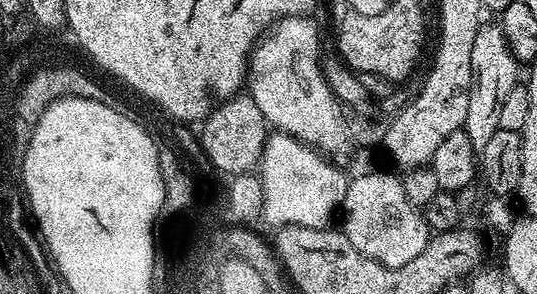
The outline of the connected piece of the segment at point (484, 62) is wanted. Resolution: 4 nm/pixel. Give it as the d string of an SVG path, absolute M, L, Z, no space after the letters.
M479 22L476 37L472 41L474 81L468 97L468 113L464 128L468 133L468 141L472 141L475 152L482 152L484 145L488 145L492 133L500 130L500 105L504 105L504 97L508 97L508 93L512 93L512 89L519 86L518 70L520 70L520 64L510 52L510 46L502 32L501 22Z

